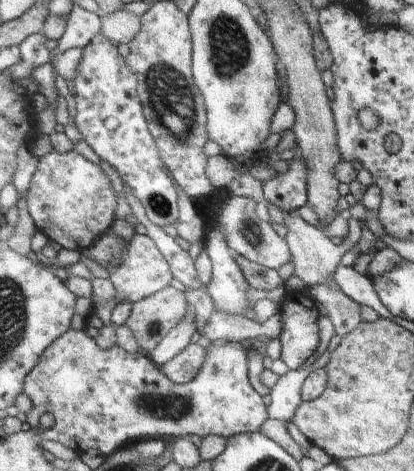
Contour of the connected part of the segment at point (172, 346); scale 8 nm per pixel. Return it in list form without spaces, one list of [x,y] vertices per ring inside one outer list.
[[[192,307],[190,313],[187,313],[187,319],[161,341],[155,352],[147,354],[161,368],[186,351],[193,344],[193,337],[197,332],[197,313]]]

